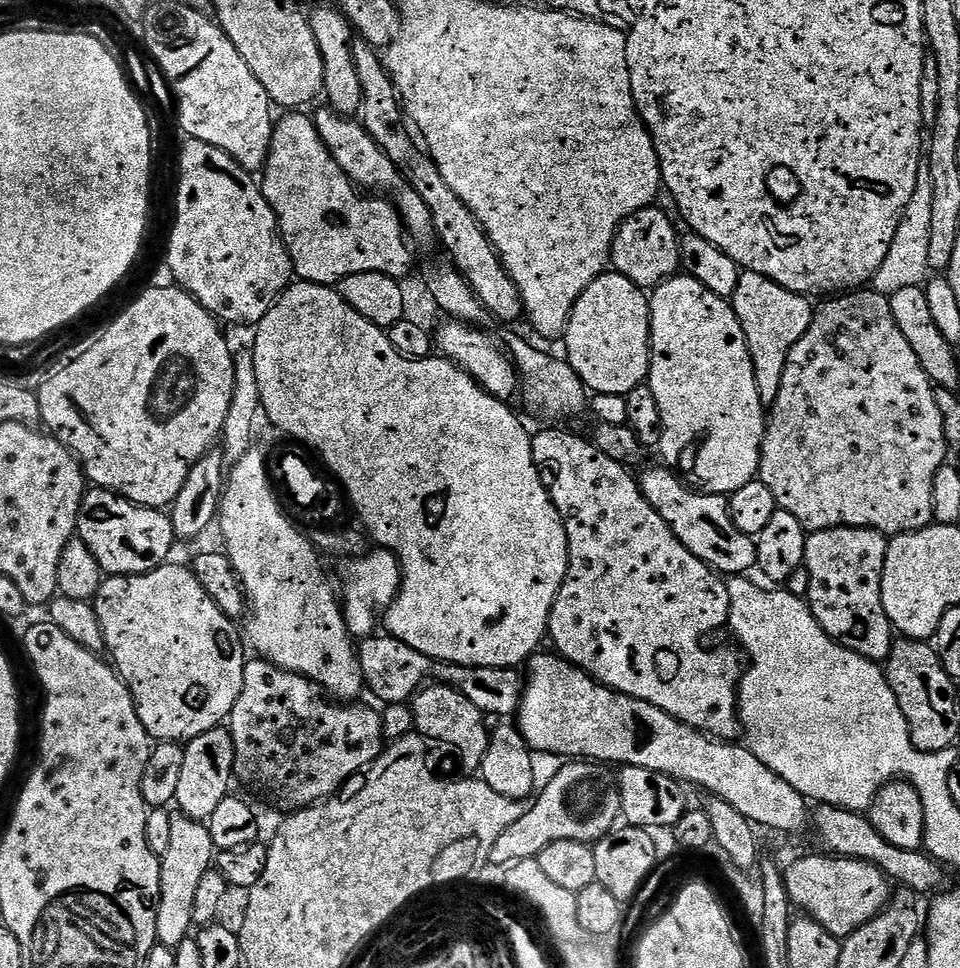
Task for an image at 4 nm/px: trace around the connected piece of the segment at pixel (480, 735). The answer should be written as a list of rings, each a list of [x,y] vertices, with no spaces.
[[[439,682],[427,685],[413,697],[410,704],[416,726],[415,731],[427,741],[440,742],[454,748],[460,755],[460,764],[465,773],[476,774],[480,771],[480,763],[488,749],[490,724],[484,712],[466,698],[466,694]]]

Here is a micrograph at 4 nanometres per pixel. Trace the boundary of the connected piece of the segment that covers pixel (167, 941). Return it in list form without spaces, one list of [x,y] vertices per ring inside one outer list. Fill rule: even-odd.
[[[176,814],[172,821],[167,821],[167,840],[168,845],[160,856],[160,905],[156,938],[163,947],[175,950],[183,940],[189,939],[193,931],[194,897],[198,894],[202,878],[213,867],[214,849],[207,823],[192,820],[183,814]]]

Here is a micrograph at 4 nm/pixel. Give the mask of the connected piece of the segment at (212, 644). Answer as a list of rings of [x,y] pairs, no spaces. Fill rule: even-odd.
[[[169,562],[163,564],[161,568],[156,568],[153,572],[147,572],[146,574],[108,576],[101,579],[100,588],[96,591],[94,597],[94,607],[98,614],[98,622],[102,626],[107,655],[110,657],[116,671],[124,679],[124,685],[130,690],[138,718],[142,722],[142,726],[146,726],[146,730],[153,741],[184,746],[187,745],[188,741],[198,738],[198,734],[206,734],[206,730],[221,727],[231,717],[234,706],[238,702],[238,694],[242,694],[246,644],[242,639],[241,629],[237,627],[233,620],[226,618],[226,614],[222,614],[222,610],[218,610],[218,606],[210,598],[210,594],[206,594],[206,590],[202,590],[202,582],[198,582],[198,578],[192,573],[191,567],[184,565],[183,568],[180,564]]]

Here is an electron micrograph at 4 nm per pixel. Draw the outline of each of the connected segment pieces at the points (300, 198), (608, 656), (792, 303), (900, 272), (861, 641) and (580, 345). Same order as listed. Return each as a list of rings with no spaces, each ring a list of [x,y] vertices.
[[[292,110],[275,121],[272,130],[272,145],[268,160],[262,169],[262,191],[266,202],[274,210],[280,237],[292,259],[293,273],[301,281],[309,284],[339,285],[350,274],[381,272],[387,276],[404,278],[413,270],[412,252],[404,245],[406,229],[404,221],[396,210],[396,205],[387,199],[380,200],[376,208],[368,200],[363,200],[352,179],[334,162],[330,150],[322,142],[316,129],[316,121],[311,115],[300,110]]]
[[[560,426],[548,427],[552,428],[532,436],[532,453],[536,464],[541,466],[549,464],[556,471],[556,477],[550,480],[550,495],[562,518],[568,539],[566,578],[558,590],[558,598],[554,602],[548,623],[548,636],[556,643],[555,651],[570,663],[575,664],[576,667],[581,668],[583,672],[587,672],[593,680],[604,684],[612,691],[633,696],[642,702],[650,702],[650,706],[658,706],[658,710],[678,718],[691,728],[707,732],[715,739],[725,742],[735,741],[741,731],[738,715],[738,689],[742,675],[742,656],[739,651],[736,651],[737,653],[711,652],[710,649],[704,648],[704,639],[711,632],[718,631],[720,627],[723,629],[727,625],[728,611],[730,610],[727,583],[707,564],[701,562],[697,556],[690,554],[690,550],[686,550],[686,546],[682,546],[682,542],[678,542],[678,538],[672,533],[670,526],[666,526],[664,519],[656,513],[654,506],[650,506],[650,502],[640,491],[637,477],[631,476],[628,473],[631,471],[625,465],[614,462],[614,458],[602,454],[602,450],[598,450],[591,439],[583,440],[582,437],[575,436],[572,432],[563,432]]]
[[[757,272],[740,273],[738,290],[734,290],[730,303],[748,339],[754,378],[758,382],[758,394],[765,406],[771,406],[778,398],[790,350],[794,350],[802,334],[806,334],[812,324],[814,304],[808,300],[811,299],[807,295],[786,290]]]
[[[921,162],[918,166],[918,182],[914,186],[914,194],[910,194],[910,202],[900,219],[898,234],[894,234],[894,242],[890,242],[890,254],[886,254],[882,266],[872,276],[871,291],[891,298],[898,290],[919,288],[929,279],[930,269],[930,217],[932,216],[933,188],[930,186],[930,166]]]
[[[827,528],[811,533],[804,541],[804,563],[810,574],[810,586],[806,597],[814,618],[824,633],[842,646],[865,656],[867,660],[887,661],[892,653],[894,629],[882,606],[882,570],[886,562],[889,537],[873,528]]]
[[[609,270],[603,276],[594,278],[594,282],[590,282],[590,286],[582,290],[568,319],[568,328],[564,331],[562,343],[568,351],[566,353],[568,365],[576,371],[589,393],[618,394],[627,397],[630,390],[647,381],[648,367],[652,361],[652,331],[648,301],[645,289],[630,282],[630,278],[615,270]]]

